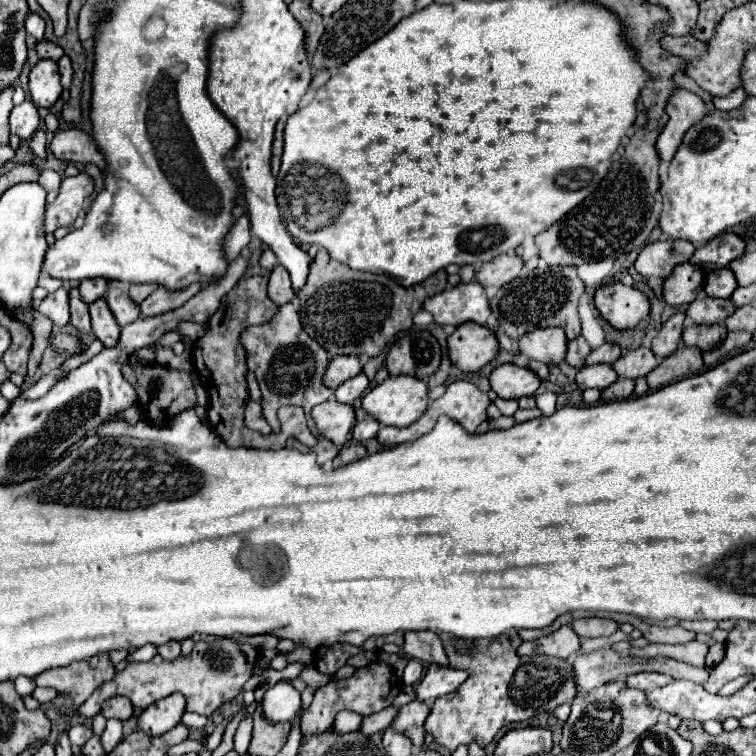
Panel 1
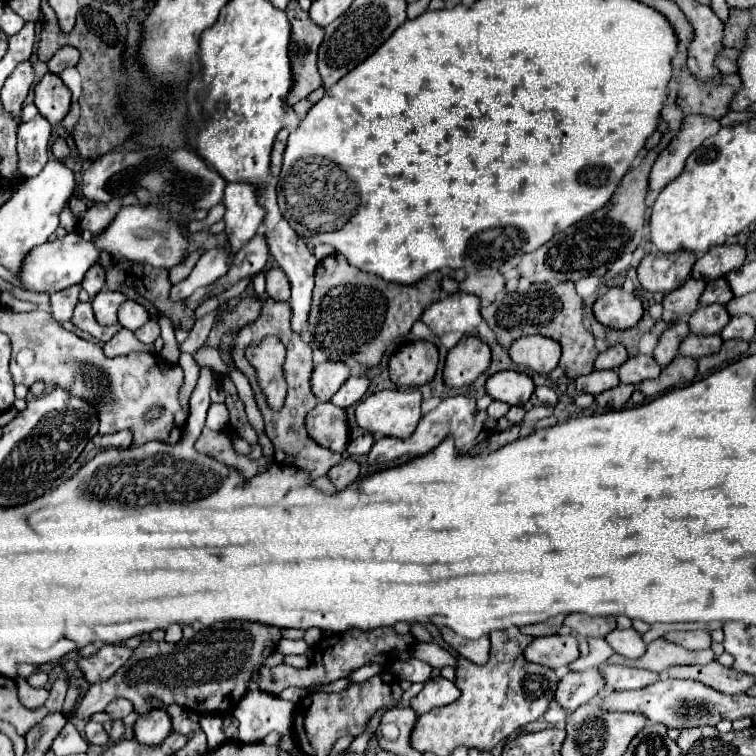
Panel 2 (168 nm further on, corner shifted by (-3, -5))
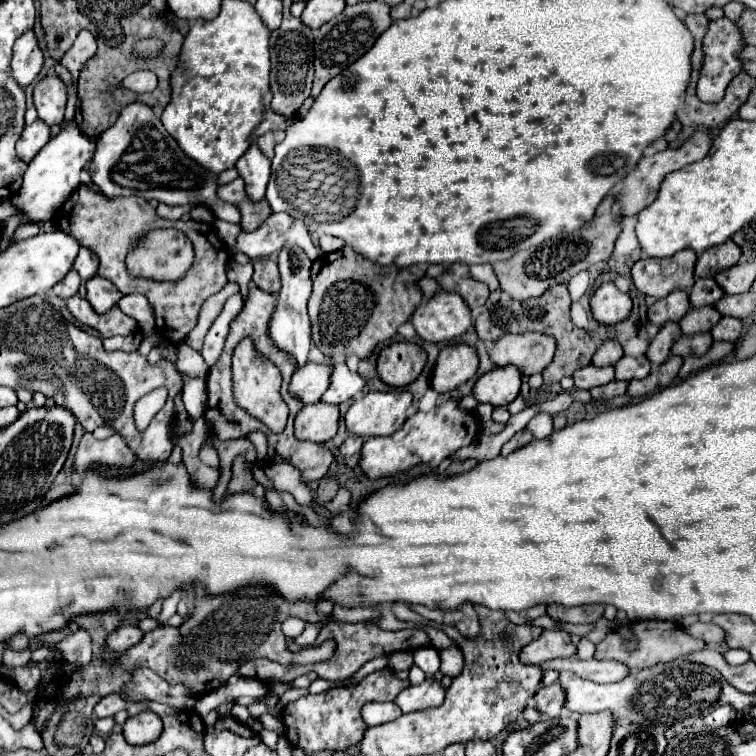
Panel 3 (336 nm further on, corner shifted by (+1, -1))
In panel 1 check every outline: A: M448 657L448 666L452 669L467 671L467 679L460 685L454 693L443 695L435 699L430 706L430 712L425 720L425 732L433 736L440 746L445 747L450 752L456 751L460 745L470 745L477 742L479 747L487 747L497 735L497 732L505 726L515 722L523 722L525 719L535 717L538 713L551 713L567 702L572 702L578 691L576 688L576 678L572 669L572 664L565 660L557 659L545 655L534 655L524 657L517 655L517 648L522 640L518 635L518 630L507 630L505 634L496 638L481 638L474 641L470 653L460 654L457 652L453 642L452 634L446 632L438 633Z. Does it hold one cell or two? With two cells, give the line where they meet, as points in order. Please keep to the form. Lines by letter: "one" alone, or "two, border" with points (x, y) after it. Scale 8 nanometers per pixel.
A: one

